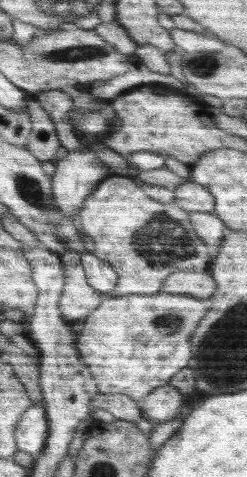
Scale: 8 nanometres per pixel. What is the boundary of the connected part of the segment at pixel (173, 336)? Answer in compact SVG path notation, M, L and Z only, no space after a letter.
M157 293L104 297L89 317L84 319L76 348L82 361L93 375L99 392L109 395L125 395L141 401L153 390L165 386L180 369L188 366L191 359L190 337L209 311L210 301L196 297Z

